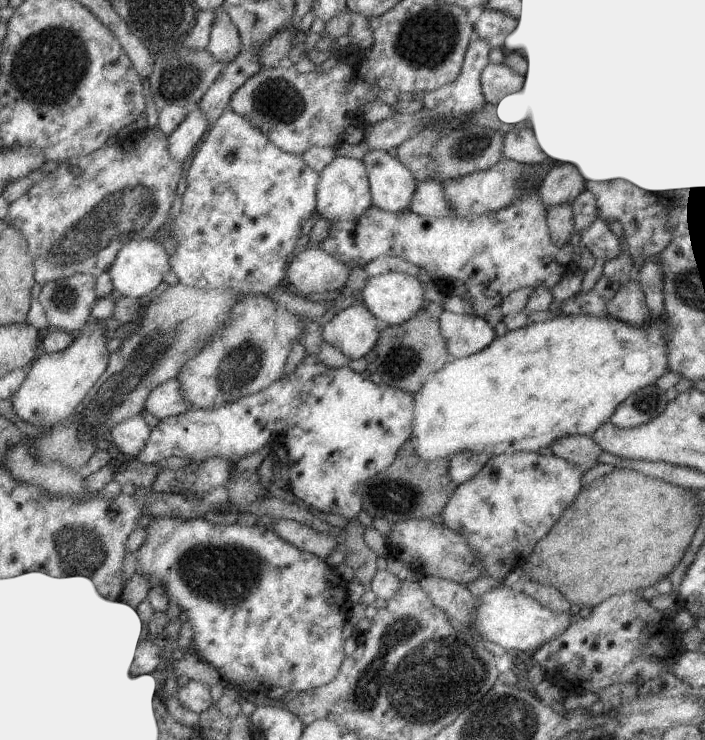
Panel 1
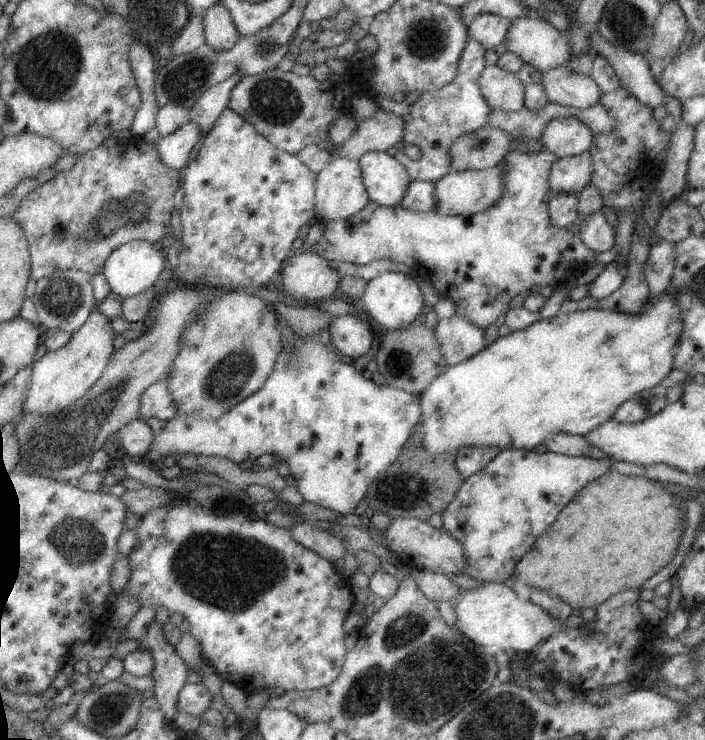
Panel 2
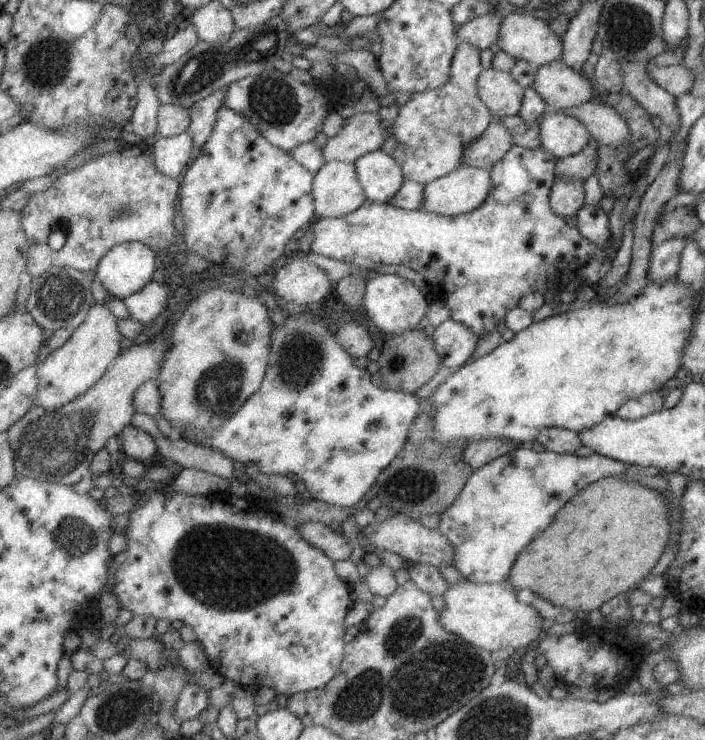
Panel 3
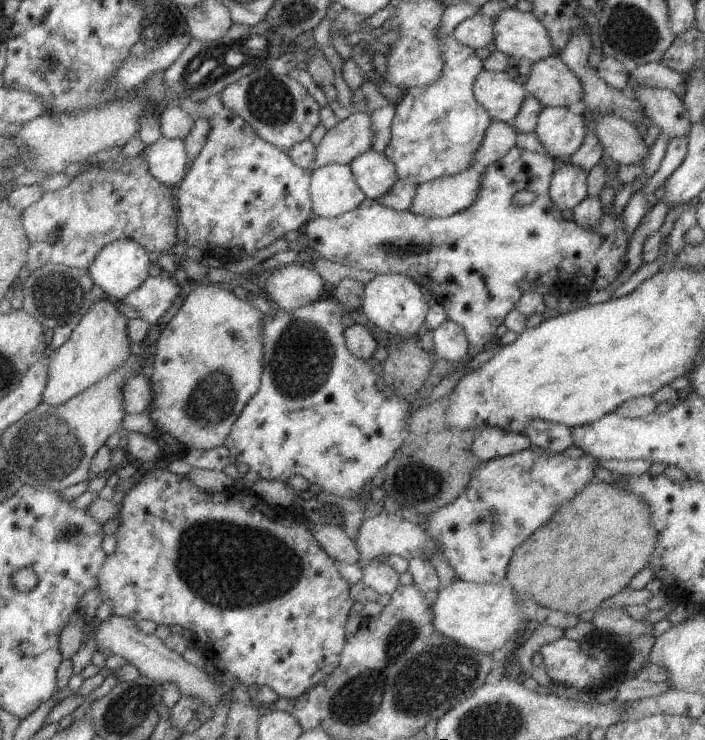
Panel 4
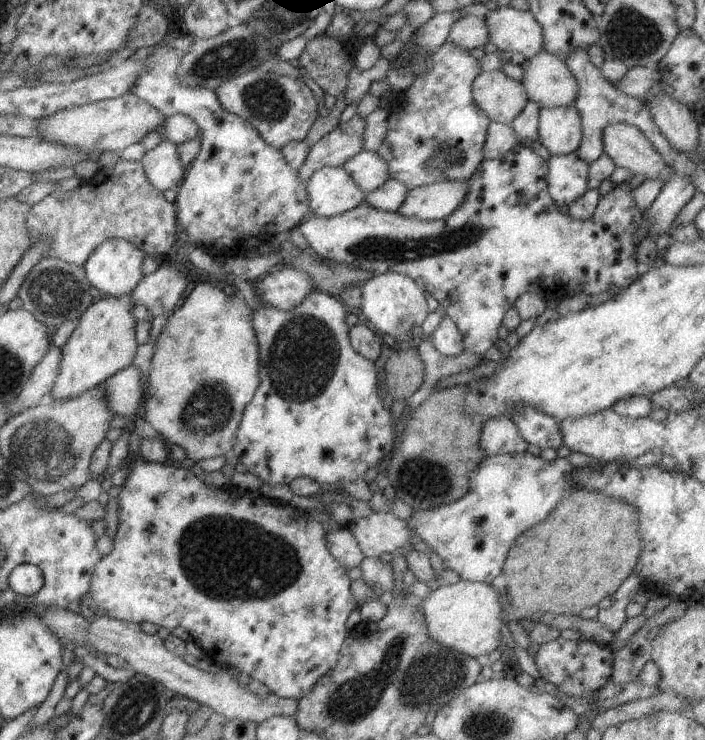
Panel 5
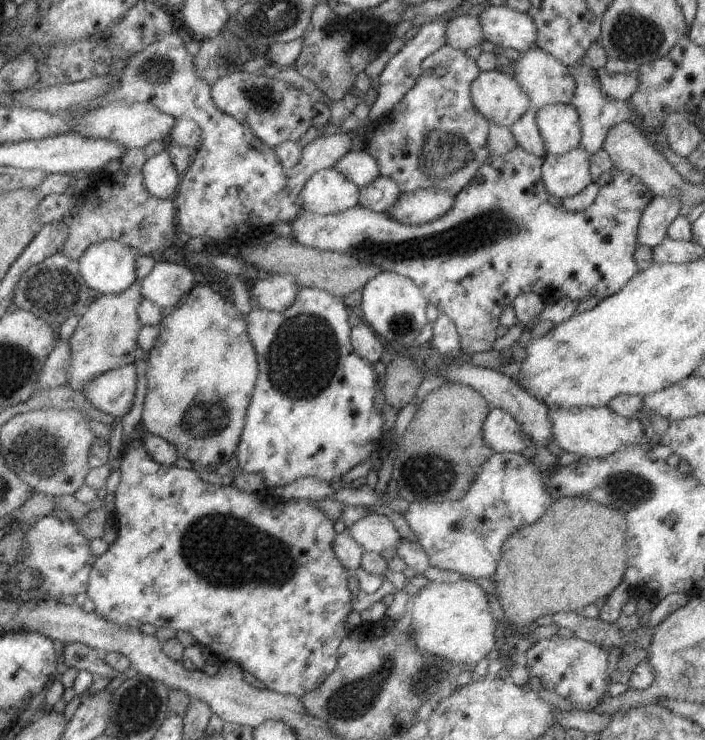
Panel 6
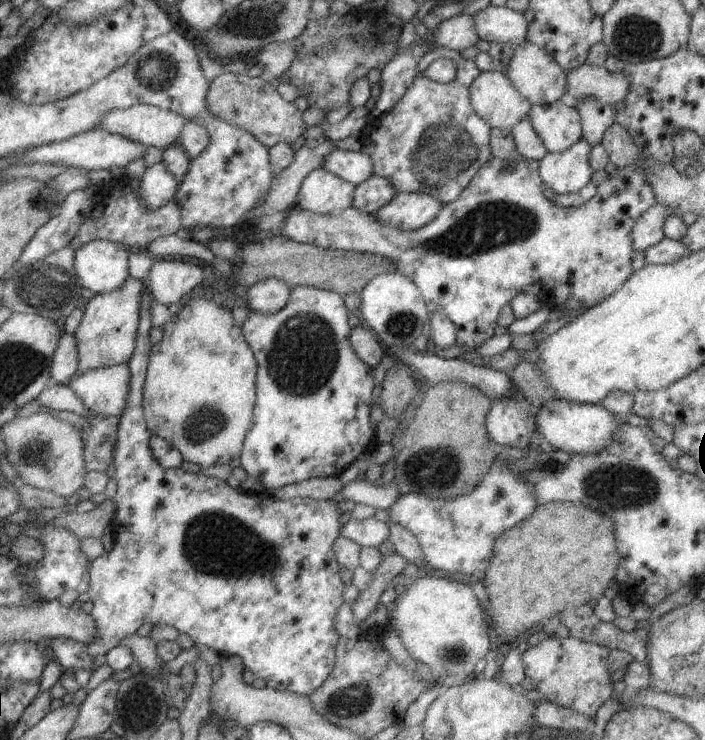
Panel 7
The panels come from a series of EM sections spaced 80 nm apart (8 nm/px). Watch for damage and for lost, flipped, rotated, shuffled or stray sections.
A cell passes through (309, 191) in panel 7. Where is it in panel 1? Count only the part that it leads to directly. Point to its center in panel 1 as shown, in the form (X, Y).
(344, 192)

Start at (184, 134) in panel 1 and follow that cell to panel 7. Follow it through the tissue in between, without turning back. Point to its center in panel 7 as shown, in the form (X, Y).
(156, 187)

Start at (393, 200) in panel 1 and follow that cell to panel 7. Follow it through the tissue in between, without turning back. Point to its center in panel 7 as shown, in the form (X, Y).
(352, 166)

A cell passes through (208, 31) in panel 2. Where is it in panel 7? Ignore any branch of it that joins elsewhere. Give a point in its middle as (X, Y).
(199, 7)

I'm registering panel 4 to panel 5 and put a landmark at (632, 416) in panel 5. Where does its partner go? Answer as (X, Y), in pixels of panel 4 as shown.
(632, 416)

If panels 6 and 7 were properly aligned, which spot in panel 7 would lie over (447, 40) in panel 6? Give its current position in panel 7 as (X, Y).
(447, 40)

